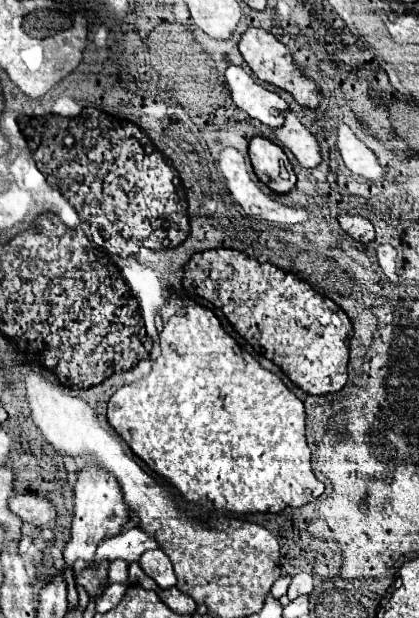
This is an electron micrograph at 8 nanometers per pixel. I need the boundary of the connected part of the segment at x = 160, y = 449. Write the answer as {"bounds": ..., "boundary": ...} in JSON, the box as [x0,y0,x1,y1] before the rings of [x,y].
{"bounds":[108,291,324,513],"boundary":[[[170,291],[170,297],[166,301],[166,305],[162,309],[158,309],[156,315],[156,327],[160,331],[160,357],[154,361],[152,371],[148,377],[138,379],[130,385],[120,387],[112,399],[108,401],[108,421],[110,425],[116,429],[116,433],[130,445],[130,449],[158,475],[162,475],[164,479],[168,479],[178,491],[180,495],[188,501],[188,503],[198,503],[208,511],[232,511],[232,513],[280,513],[286,507],[302,507],[310,501],[314,501],[316,497],[322,495],[324,485],[314,477],[312,469],[310,469],[310,449],[306,445],[306,437],[304,437],[304,405],[302,401],[282,383],[282,379],[278,375],[274,375],[272,371],[266,371],[264,367],[260,367],[260,363],[248,353],[244,351],[236,339],[232,335],[228,335],[222,327],[222,323],[218,321],[218,317],[214,315],[214,311],[206,309],[204,305],[192,301],[190,297],[186,297],[184,293],[174,293]]]}

